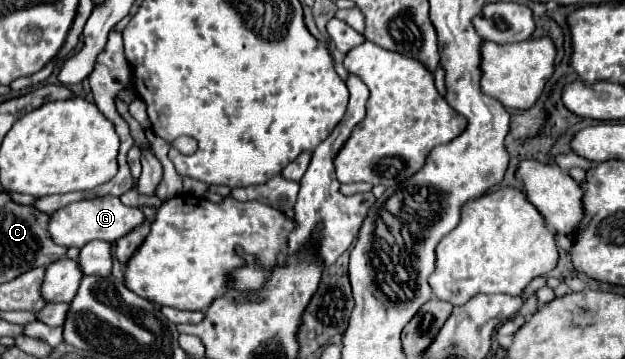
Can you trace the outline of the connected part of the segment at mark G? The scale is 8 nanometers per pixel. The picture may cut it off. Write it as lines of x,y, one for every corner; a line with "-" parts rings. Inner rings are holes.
103,196
103,198
91,198
91,200
81,200
73,202
57,212
53,212
49,220
49,234
51,240
57,245
81,248
85,242
91,240
105,240
105,242
115,242
135,226
143,222
143,214
139,208
125,206
117,196

